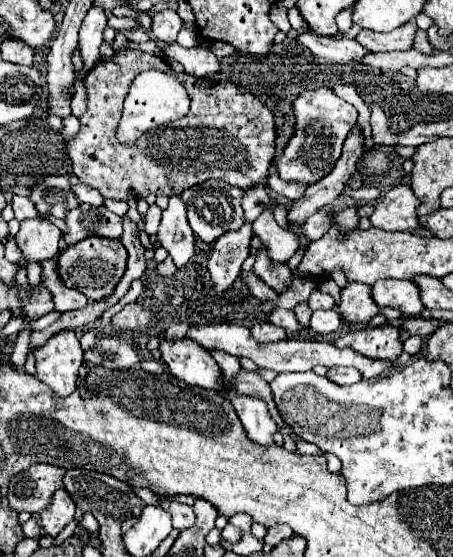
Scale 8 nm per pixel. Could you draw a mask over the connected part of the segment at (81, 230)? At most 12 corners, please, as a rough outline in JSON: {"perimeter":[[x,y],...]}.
{"perimeter":[[79,205],[65,215],[65,245],[97,235],[119,239],[121,217]]}

